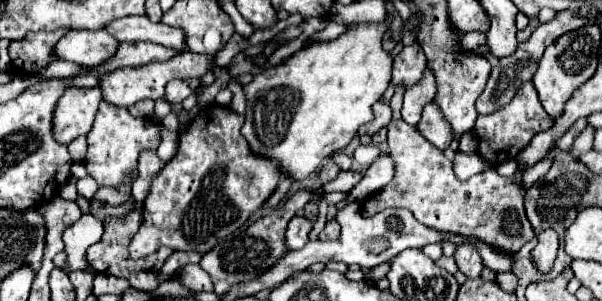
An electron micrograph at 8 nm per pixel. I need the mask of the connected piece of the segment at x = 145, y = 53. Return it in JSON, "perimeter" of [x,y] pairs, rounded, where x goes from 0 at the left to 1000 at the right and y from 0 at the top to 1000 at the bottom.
{"perimeter":[[[213,136],[213,143],[199,143],[189,196],[183,196],[183,209],[173,209],[173,223],[159,223],[159,236],[173,243],[173,236],[189,236],[196,223],[213,223],[213,216],[226,223],[252,203],[279,203],[296,176],[299,169],[292,163],[276,163],[249,136]]]}

